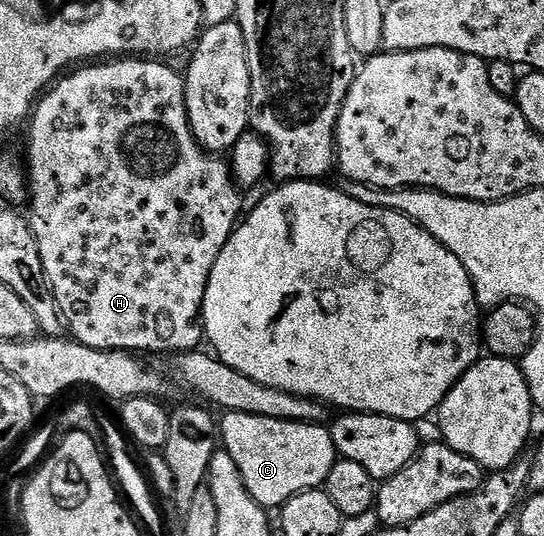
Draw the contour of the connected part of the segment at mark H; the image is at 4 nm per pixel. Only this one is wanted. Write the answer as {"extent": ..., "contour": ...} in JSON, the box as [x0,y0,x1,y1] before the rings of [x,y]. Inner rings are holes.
{"extent":[27,57,243,353],"contour":[[[121,57],[116,61],[101,61],[96,65],[82,66],[80,69],[69,73],[74,73],[74,75],[66,74],[64,77],[58,78],[40,96],[39,102],[34,106],[31,118],[27,123],[27,128],[29,127],[29,163],[27,159],[27,199],[29,202],[28,207],[30,206],[29,211],[27,210],[27,218],[29,220],[29,228],[33,231],[35,241],[39,245],[39,257],[43,261],[43,269],[47,273],[47,281],[51,285],[53,296],[61,310],[61,317],[65,321],[68,334],[76,339],[77,342],[87,345],[91,349],[99,349],[100,351],[127,351],[130,353],[145,353],[141,351],[173,351],[172,353],[184,353],[186,351],[198,350],[202,346],[201,343],[203,343],[201,306],[207,293],[207,281],[211,277],[211,269],[215,269],[215,261],[219,257],[219,253],[223,253],[223,245],[227,245],[227,241],[233,235],[234,227],[237,226],[243,215],[243,208],[241,206],[242,192],[233,181],[230,164],[226,160],[224,163],[221,160],[224,158],[220,154],[205,151],[195,141],[195,137],[189,128],[189,118],[187,117],[187,109],[185,108],[185,80],[178,72],[176,75],[165,63],[168,62],[154,61],[149,57]]]}

